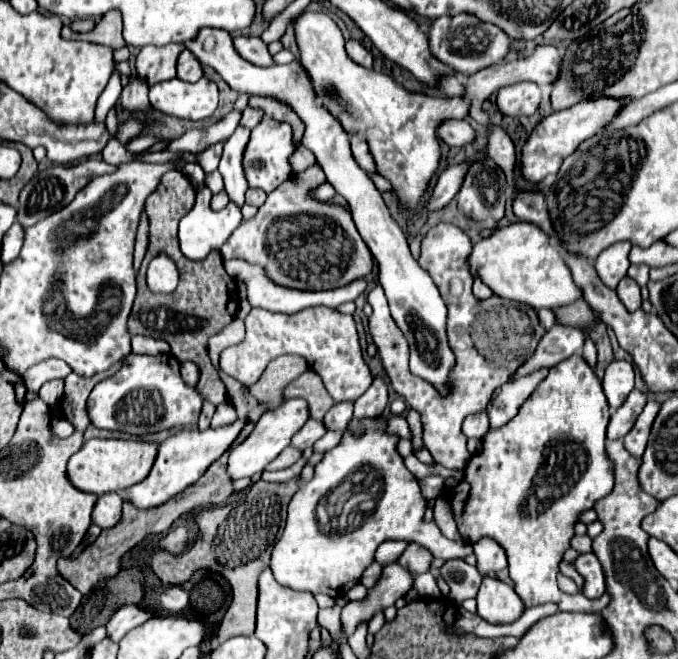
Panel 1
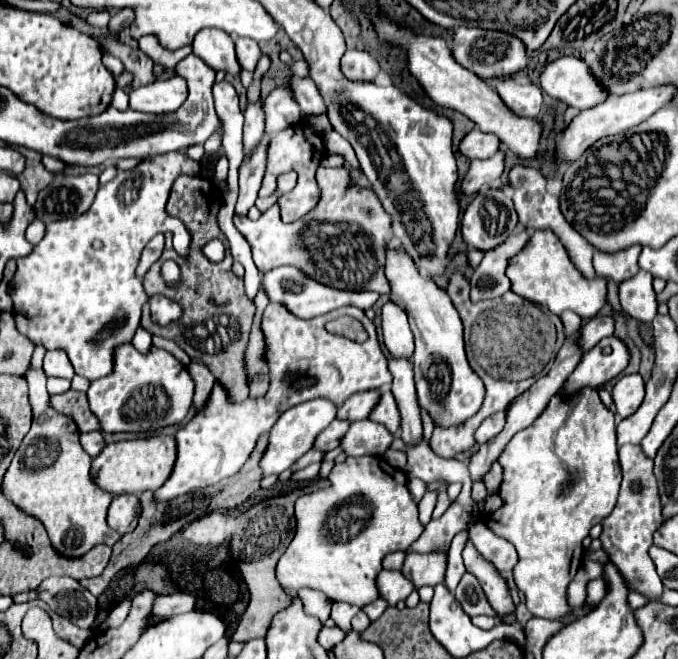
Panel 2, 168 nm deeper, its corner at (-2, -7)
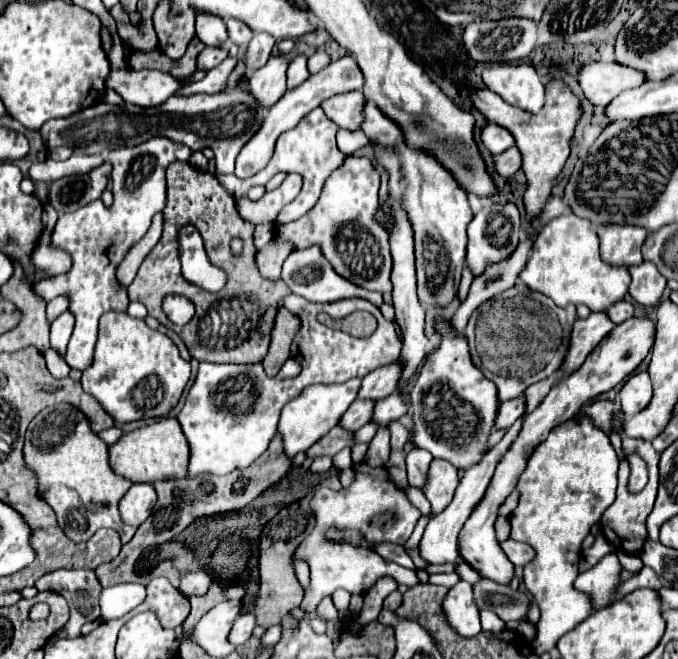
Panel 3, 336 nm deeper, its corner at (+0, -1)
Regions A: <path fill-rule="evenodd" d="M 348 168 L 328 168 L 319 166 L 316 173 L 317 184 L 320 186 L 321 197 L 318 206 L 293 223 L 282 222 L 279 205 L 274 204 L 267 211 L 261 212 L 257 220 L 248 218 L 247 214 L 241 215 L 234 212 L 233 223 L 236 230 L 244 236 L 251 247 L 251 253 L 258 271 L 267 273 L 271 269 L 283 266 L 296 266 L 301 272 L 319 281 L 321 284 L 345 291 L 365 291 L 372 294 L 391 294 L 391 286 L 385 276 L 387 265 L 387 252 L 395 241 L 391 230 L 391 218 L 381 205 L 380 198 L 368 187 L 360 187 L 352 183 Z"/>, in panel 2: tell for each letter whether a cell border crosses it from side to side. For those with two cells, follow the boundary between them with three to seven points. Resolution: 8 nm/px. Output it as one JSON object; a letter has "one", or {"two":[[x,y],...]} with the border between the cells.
{"A":"one"}

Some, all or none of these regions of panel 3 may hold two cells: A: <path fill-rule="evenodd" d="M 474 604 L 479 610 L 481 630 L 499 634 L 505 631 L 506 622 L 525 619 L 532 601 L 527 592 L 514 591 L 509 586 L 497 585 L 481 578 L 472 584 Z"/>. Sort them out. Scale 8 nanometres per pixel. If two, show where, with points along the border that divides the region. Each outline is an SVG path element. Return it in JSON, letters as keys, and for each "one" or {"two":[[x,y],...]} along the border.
{"A":{"two":[[479,610],[490,609],[505,622]]}}

